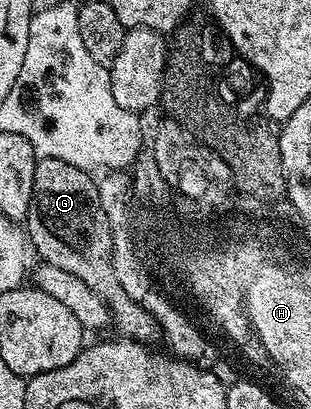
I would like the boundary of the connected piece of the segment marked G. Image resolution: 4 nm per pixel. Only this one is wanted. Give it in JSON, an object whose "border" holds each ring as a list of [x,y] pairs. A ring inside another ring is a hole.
{"border":[[[39,159],[35,165],[34,177],[38,183],[36,204],[29,204],[25,220],[25,235],[30,246],[42,262],[57,265],[73,277],[81,277],[89,289],[93,289],[107,303],[111,311],[113,327],[120,336],[136,341],[151,341],[160,330],[155,318],[144,309],[142,302],[131,299],[118,283],[111,267],[112,232],[104,223],[103,212],[96,203],[96,180],[88,172],[75,171],[77,166],[67,167],[54,159]]]}

